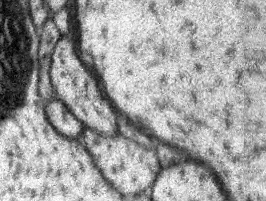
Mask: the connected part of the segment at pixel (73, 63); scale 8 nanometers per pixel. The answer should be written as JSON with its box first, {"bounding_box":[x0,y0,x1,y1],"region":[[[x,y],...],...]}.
{"bounding_box":[50,29,119,136],"region":[[[70,29],[68,34],[58,39],[55,44],[50,67],[50,78],[55,88],[55,94],[65,107],[78,119],[84,127],[91,128],[101,135],[114,136],[119,134],[117,127],[118,112],[110,100],[104,96],[98,78],[88,70],[85,61],[76,52],[76,32]]]}

